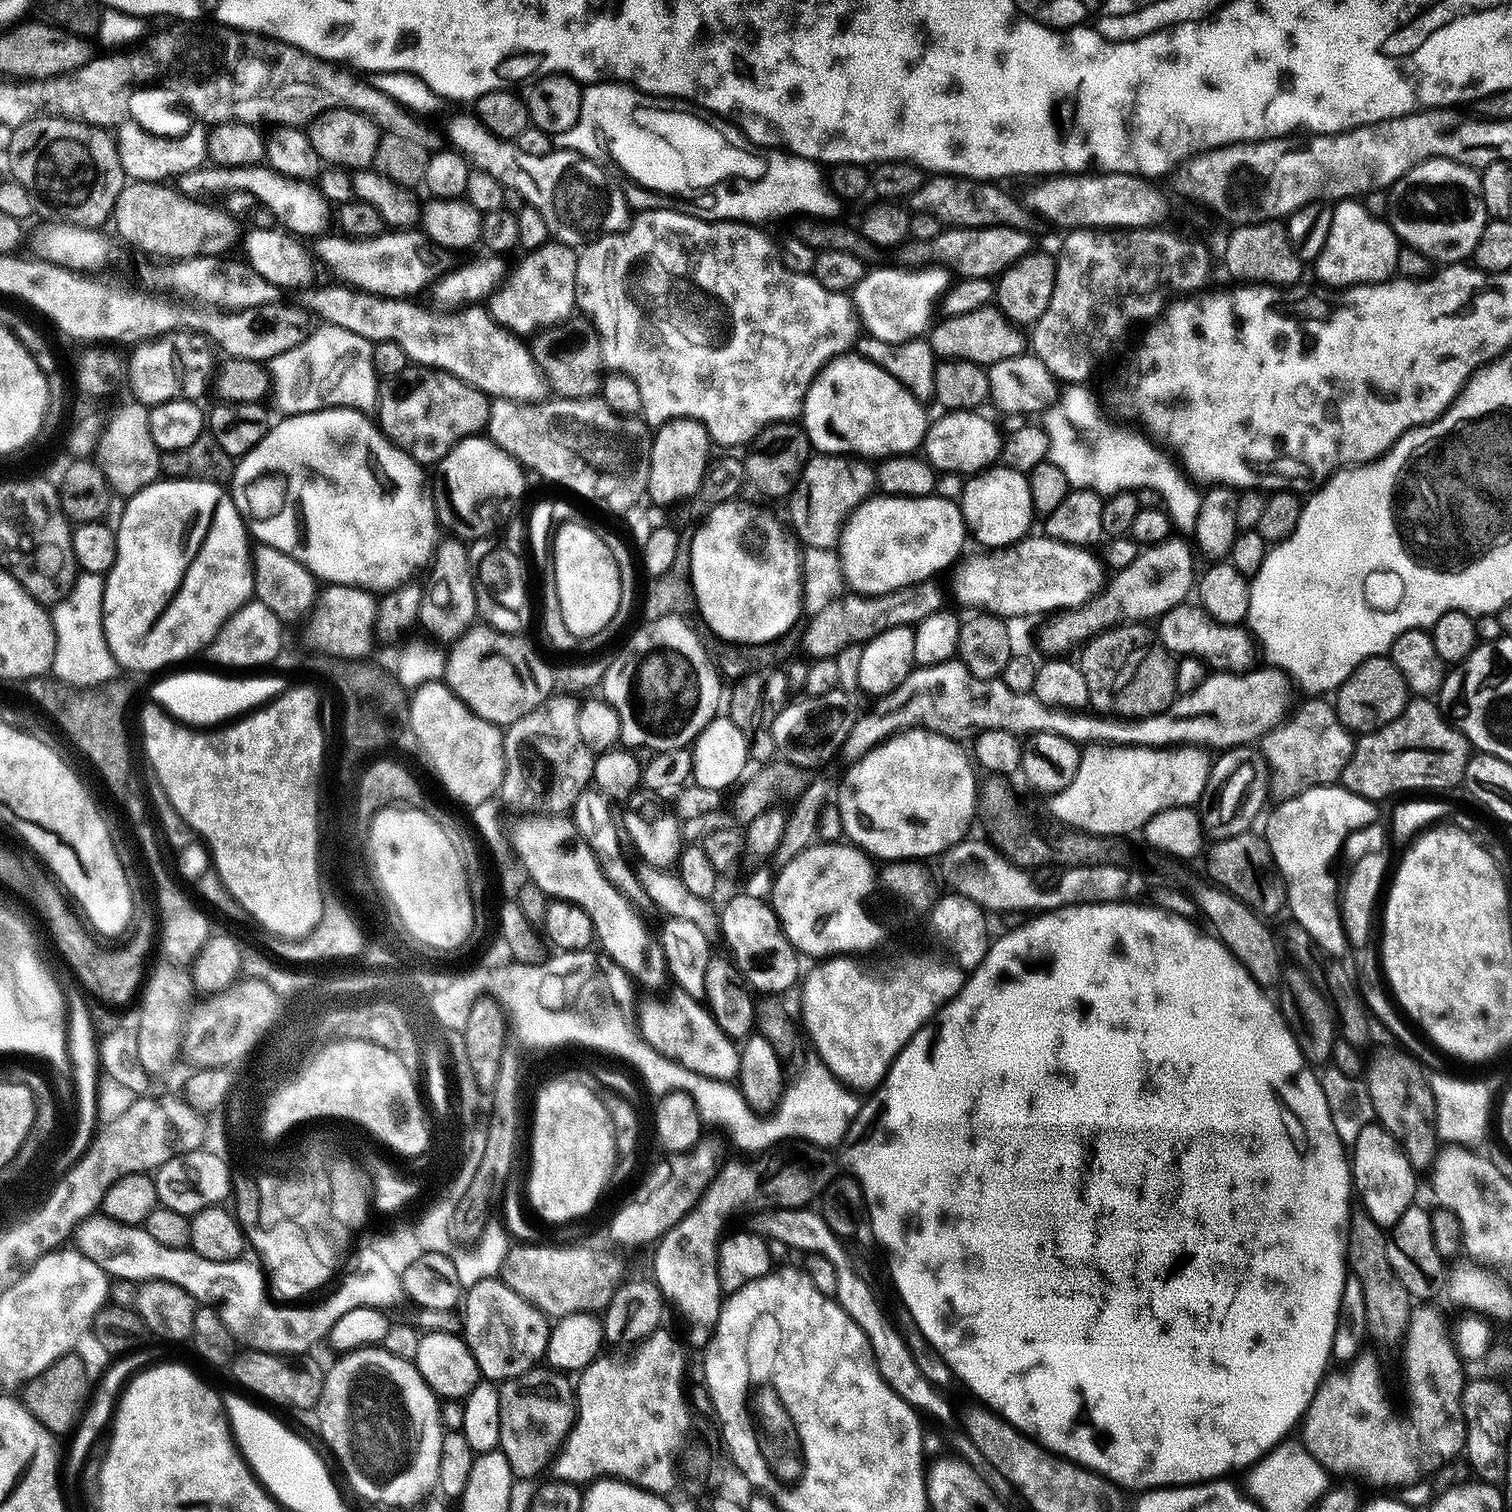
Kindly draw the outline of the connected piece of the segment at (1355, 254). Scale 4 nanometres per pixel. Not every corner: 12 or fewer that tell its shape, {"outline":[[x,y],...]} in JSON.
{"outline":[[1339,201],[1314,262],[1332,290],[1393,279],[1402,244],[1387,219]]}

